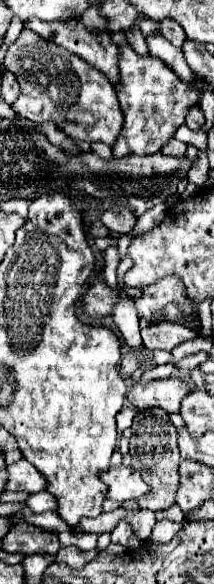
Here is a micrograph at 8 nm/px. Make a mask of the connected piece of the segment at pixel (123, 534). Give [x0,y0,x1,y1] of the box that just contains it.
[110,520,132,546]

